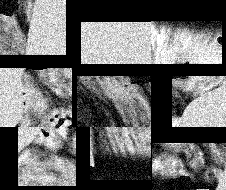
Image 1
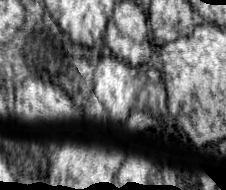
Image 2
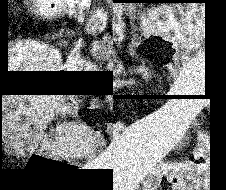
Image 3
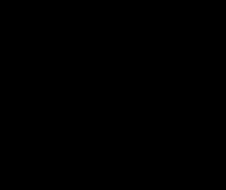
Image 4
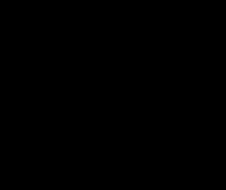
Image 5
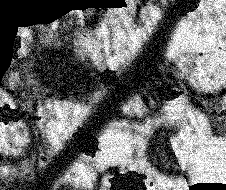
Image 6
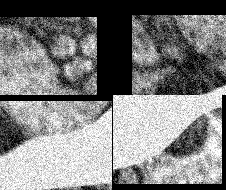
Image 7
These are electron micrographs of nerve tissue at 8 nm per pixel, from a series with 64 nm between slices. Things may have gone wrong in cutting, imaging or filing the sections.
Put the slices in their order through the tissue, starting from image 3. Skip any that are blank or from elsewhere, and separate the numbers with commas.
3, 7, 6, 2, 1

